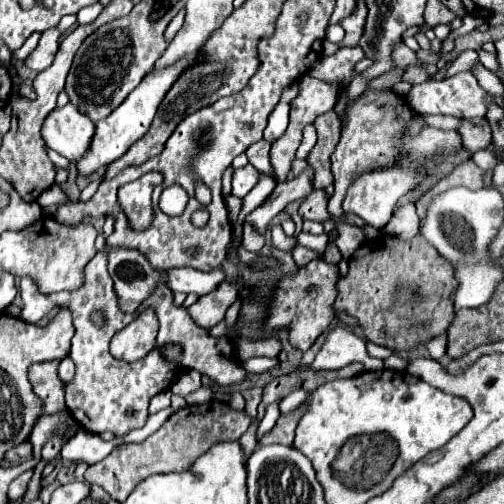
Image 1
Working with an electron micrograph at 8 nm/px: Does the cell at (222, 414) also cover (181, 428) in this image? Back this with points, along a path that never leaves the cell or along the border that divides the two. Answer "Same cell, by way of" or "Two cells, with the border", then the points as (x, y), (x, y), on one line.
Same cell, by way of (202, 423)

